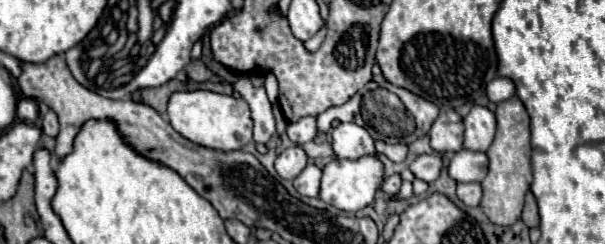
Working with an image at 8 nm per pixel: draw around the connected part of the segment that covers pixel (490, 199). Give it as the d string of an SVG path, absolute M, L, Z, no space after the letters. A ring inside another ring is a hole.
M512 97L508 101L498 103L496 109L496 137L486 151L490 159L490 173L482 181L482 201L480 209L486 213L490 223L508 227L514 225L520 219L522 205L524 205L524 195L530 189L532 183L532 169L530 169L530 117L518 97Z

